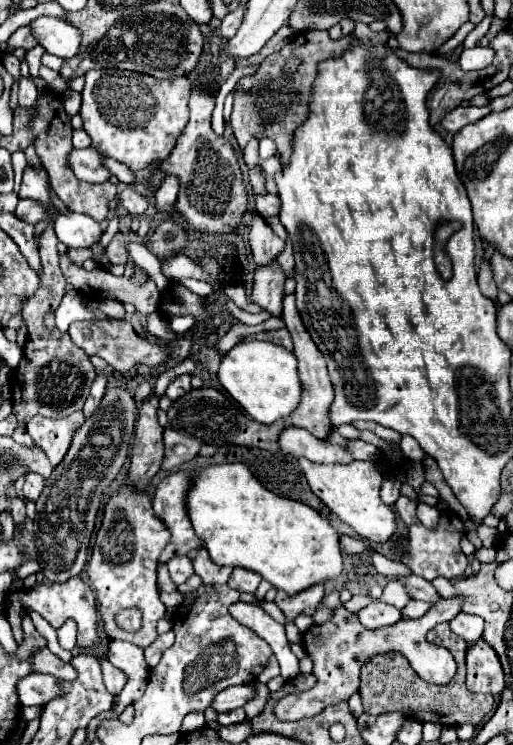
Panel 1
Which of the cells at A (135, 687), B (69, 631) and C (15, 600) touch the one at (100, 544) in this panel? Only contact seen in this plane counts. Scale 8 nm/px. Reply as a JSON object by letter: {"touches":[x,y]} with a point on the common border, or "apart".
{"A":{"touches":[129,642]},"B":"apart","C":{"touches":[95,597]}}

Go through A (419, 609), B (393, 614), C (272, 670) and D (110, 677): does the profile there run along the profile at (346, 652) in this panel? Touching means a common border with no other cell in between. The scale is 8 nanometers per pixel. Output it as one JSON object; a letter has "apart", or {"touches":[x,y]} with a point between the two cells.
{"A":{"touches":[417,617]},"B":{"touches":[374,629]},"C":"apart","D":"apart"}

